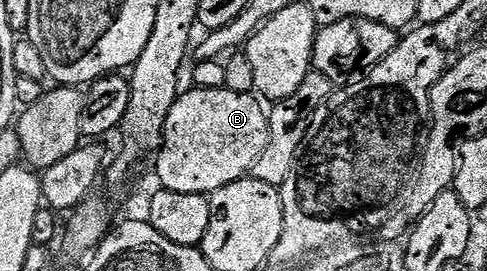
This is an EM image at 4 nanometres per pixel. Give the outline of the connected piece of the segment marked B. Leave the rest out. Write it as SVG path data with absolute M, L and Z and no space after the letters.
M191 88L188 94L180 93L173 108L169 108L169 116L163 129L163 145L159 147L154 159L155 170L159 173L158 185L173 192L210 196L228 186L230 182L248 177L254 171L256 160L263 155L271 139L269 114L265 106L263 110L262 105L264 106L264 103L254 93L238 94L226 88Z

